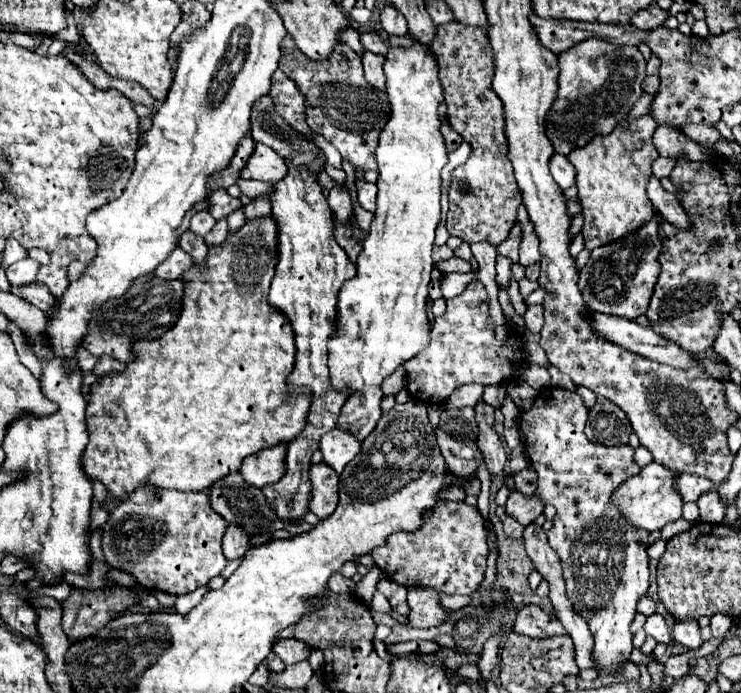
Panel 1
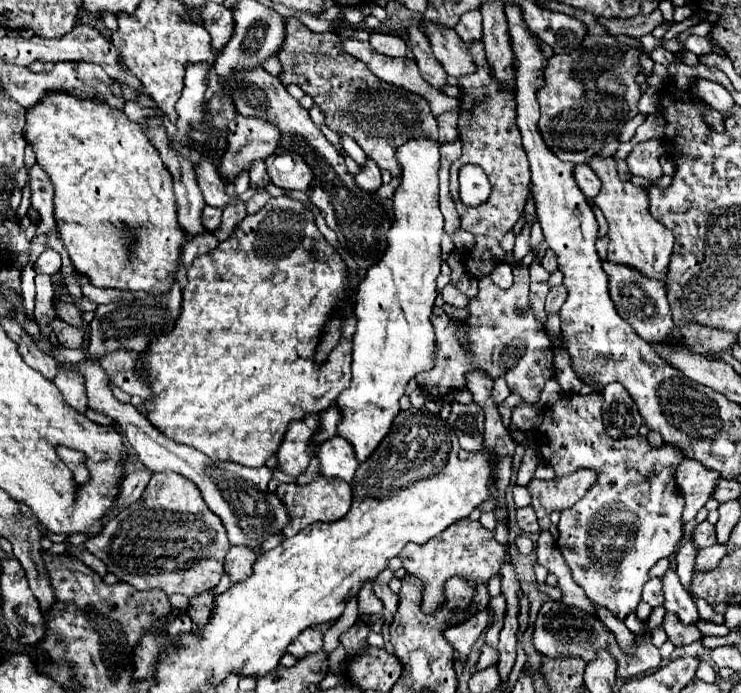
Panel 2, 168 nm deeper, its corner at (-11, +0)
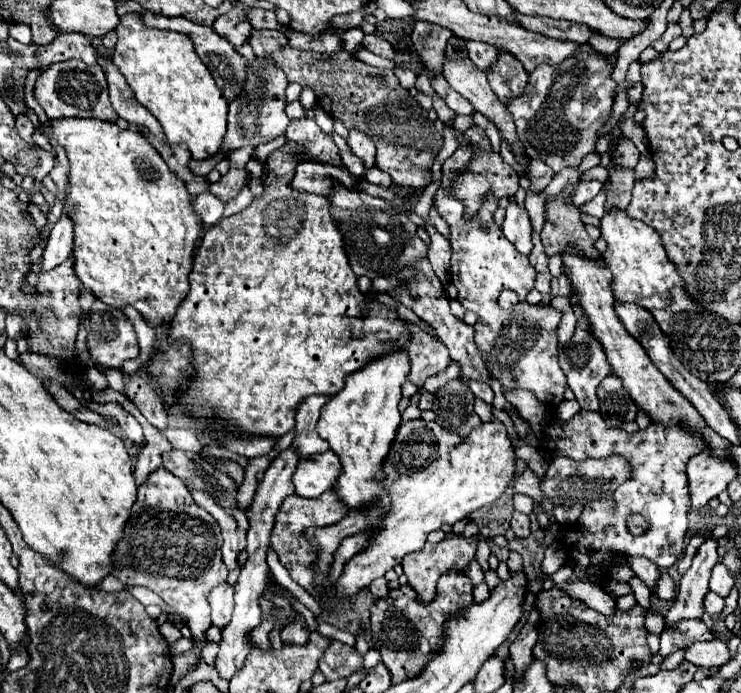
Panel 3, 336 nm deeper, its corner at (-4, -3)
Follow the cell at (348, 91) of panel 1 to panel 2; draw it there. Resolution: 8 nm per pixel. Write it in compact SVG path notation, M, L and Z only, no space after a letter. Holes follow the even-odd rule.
M287 18L287 44L283 44L283 52L279 52L277 58L283 66L281 82L297 84L311 94L325 114L327 126L333 132L351 136L381 170L389 170L393 176L399 176L395 148L403 144L403 140L409 140L411 136L425 136L427 132L437 138L437 122L427 100L379 80L361 60L343 50L337 34L317 34L297 18Z

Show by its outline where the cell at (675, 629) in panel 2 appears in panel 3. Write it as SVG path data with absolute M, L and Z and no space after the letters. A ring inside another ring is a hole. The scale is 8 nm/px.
M688 619L684 623L676 623L676 627L668 627L660 635L660 657L668 657L670 653L690 647L696 641L712 641L714 635L702 619Z

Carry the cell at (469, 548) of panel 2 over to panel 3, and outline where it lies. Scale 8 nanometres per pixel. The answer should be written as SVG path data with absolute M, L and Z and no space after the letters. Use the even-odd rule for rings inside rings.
M448 537L438 545L426 543L422 551L416 551L402 559L404 575L408 577L410 587L418 593L418 599L422 603L432 601L432 595L436 595L436 583L444 571L450 571L450 569L462 571L476 557L476 541L478 541L478 537L468 537L468 539L466 537Z

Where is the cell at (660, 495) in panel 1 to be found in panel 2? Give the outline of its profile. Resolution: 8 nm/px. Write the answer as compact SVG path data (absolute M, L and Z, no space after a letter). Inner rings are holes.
M683 460L677 466L675 486L685 500L685 510L681 516L683 522L691 522L697 516L697 512L705 506L717 478L719 478L717 472L711 472L709 468L695 460Z

